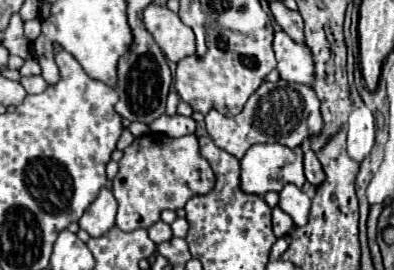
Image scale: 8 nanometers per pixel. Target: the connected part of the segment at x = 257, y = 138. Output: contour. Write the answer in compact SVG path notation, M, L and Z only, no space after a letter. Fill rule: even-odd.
M279 79L277 83L261 83L261 87L249 97L245 109L235 117L225 117L219 111L211 109L205 115L207 131L217 147L225 149L227 153L243 159L247 149L255 143L281 143L287 147L299 147L305 139L313 135L321 135L323 119L319 109L319 99L309 85L303 83L285 83Z

